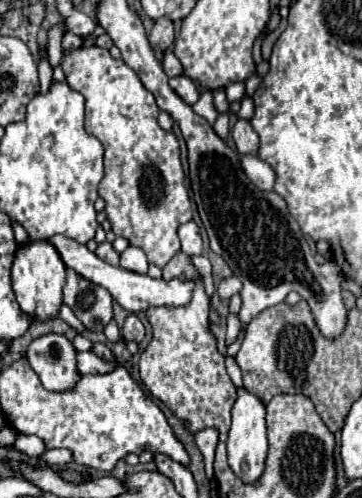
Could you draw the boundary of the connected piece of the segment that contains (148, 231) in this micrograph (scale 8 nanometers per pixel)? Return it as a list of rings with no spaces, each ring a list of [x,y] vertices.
[[[99,46],[75,48],[63,54],[61,68],[67,84],[85,96],[85,132],[95,136],[105,148],[105,176],[99,184],[99,196],[105,200],[105,212],[117,236],[127,238],[133,246],[145,250],[151,264],[165,266],[179,252],[177,228],[191,220],[191,202],[185,188],[185,172],[181,166],[181,148],[173,132],[165,132],[157,124],[159,106],[153,94],[143,86],[137,72],[123,60],[113,60],[109,50]]]

